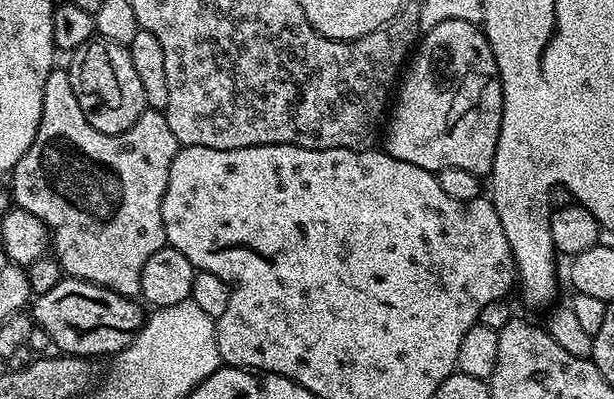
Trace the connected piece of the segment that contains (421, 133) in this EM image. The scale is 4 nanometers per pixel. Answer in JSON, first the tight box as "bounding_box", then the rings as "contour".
{"bounding_box":[384,21,502,177],"contour":[[[440,21],[440,25],[421,36],[401,76],[384,131],[384,150],[396,157],[396,161],[408,161],[408,165],[416,165],[425,171],[437,173],[444,169],[468,169],[468,173],[486,177],[496,157],[501,124],[502,78],[498,75],[496,57],[492,57],[492,49],[481,26],[468,21]]]}

